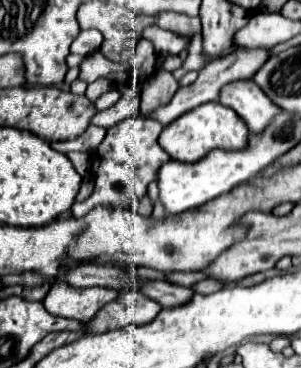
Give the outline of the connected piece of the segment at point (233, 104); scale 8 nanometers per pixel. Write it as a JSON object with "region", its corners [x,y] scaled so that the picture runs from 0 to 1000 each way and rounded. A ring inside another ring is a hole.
{"region":[[[834,212],[814,223],[761,223],[761,234],[734,245],[728,277],[781,299],[834,359],[880,353],[907,315],[934,304]]]}

